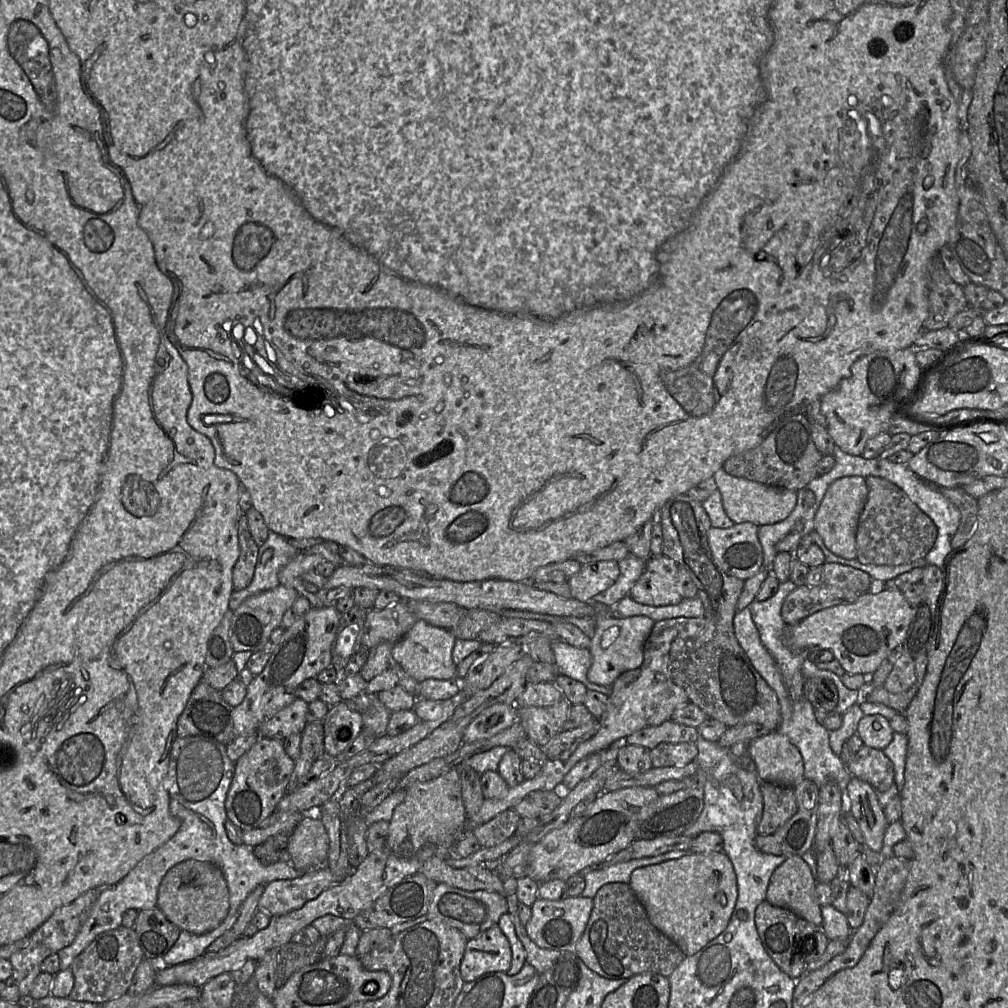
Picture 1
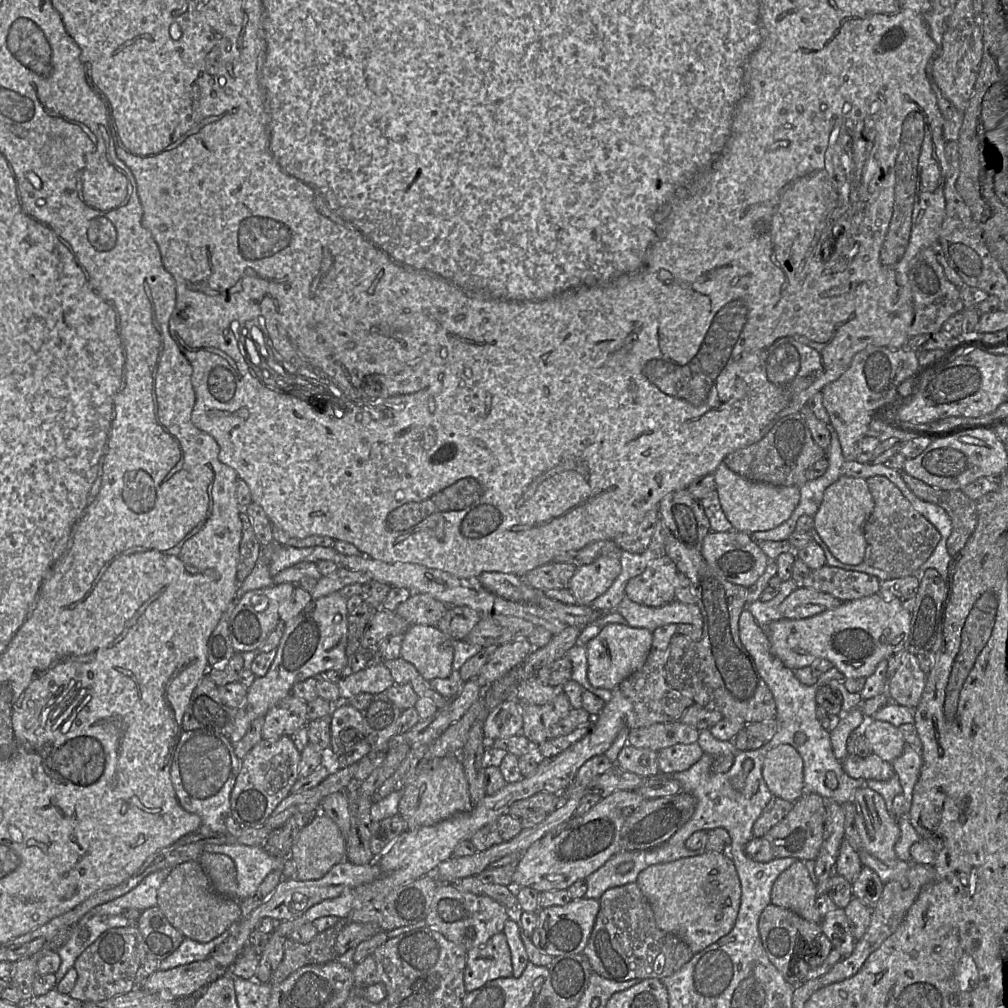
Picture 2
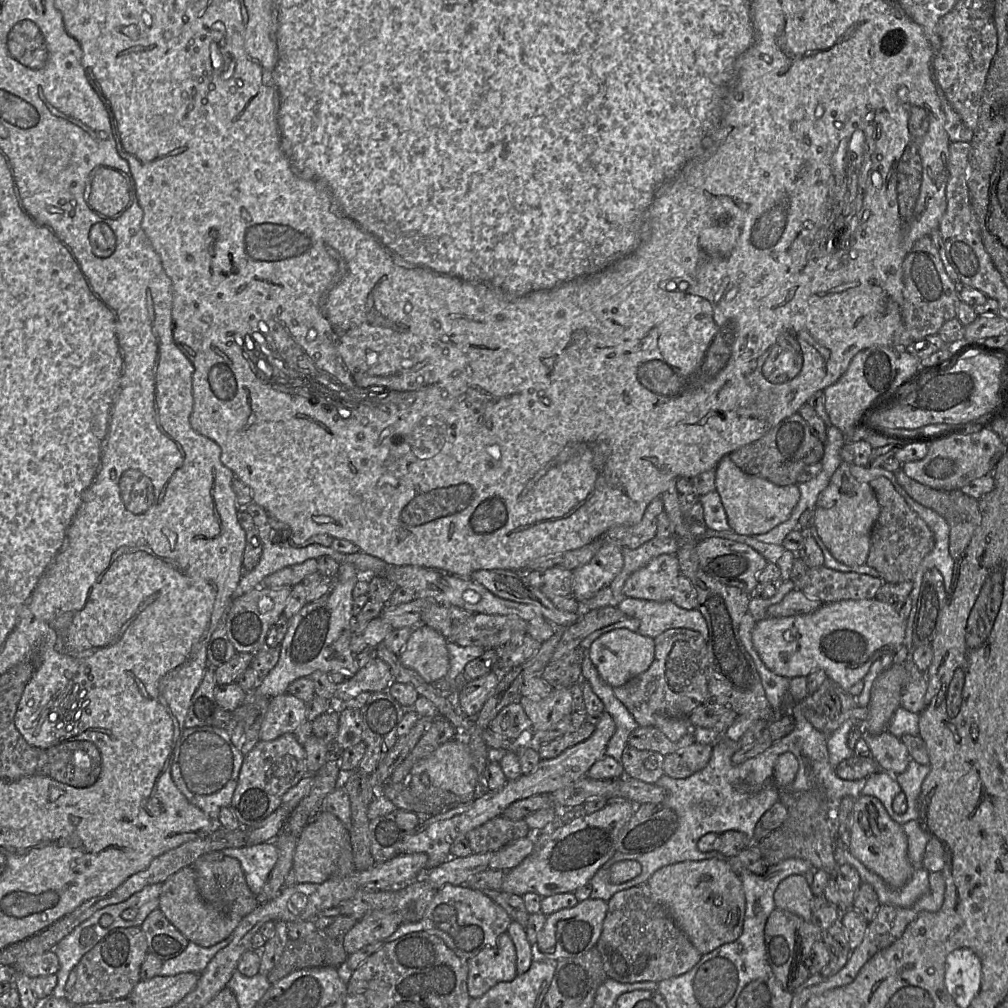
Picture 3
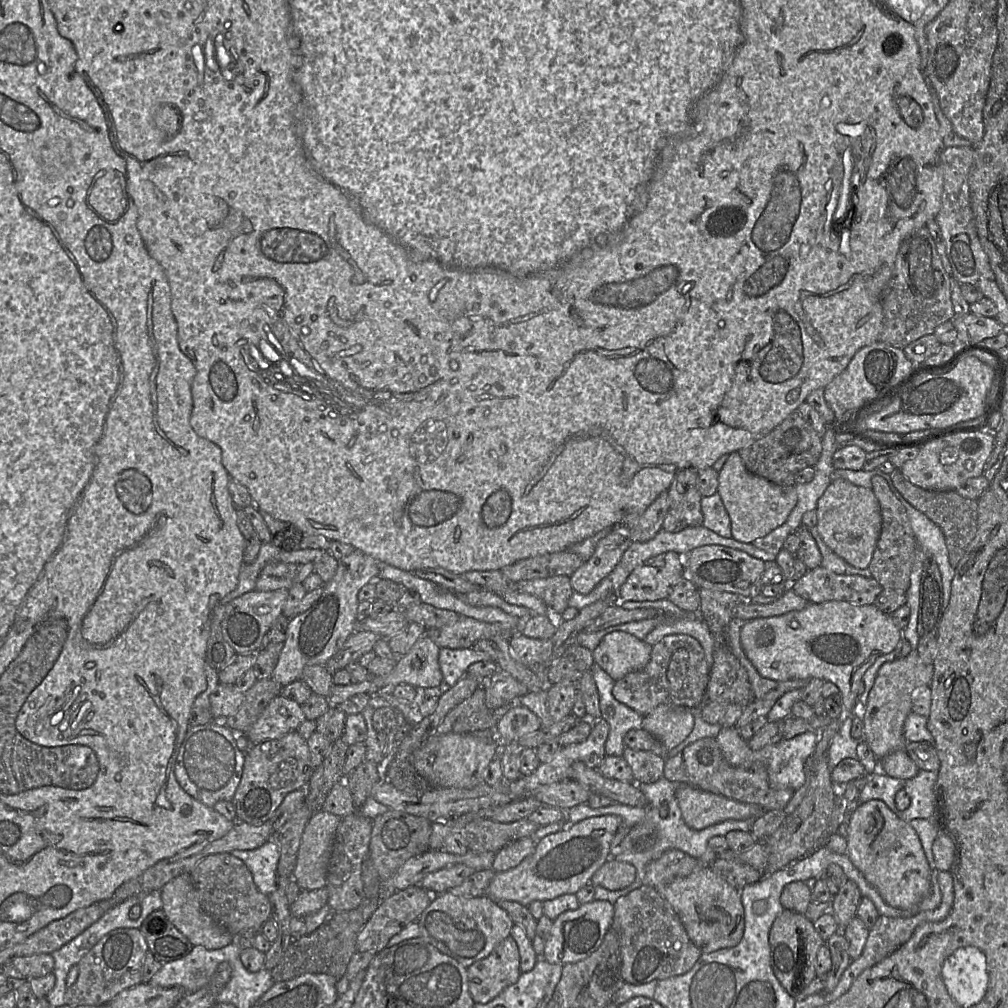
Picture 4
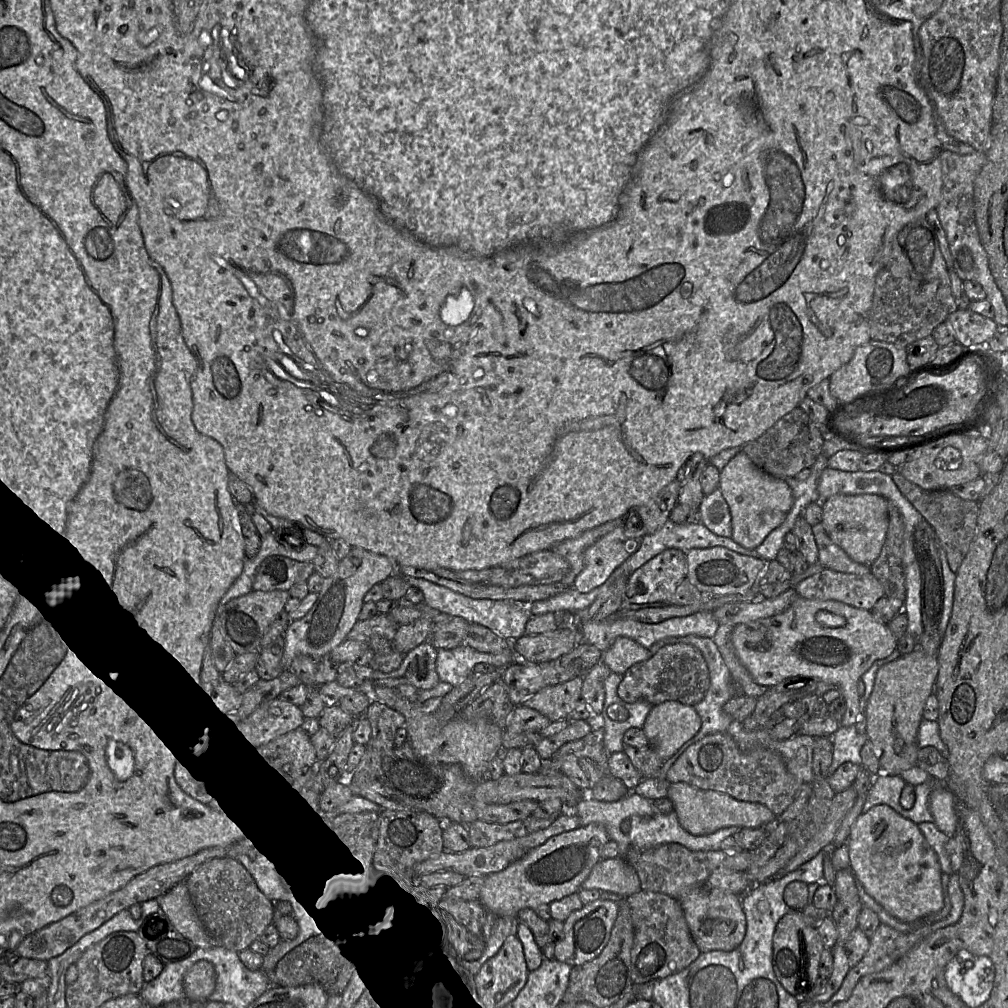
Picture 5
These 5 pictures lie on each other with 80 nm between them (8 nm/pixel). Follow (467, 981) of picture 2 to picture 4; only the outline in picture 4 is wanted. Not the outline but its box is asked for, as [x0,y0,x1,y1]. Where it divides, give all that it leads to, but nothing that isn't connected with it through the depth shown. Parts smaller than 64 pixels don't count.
[467,936,521,1004]

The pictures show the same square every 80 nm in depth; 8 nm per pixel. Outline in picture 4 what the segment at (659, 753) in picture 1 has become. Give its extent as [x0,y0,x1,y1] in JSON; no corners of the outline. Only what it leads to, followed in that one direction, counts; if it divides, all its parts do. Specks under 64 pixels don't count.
[663,738,795,811]

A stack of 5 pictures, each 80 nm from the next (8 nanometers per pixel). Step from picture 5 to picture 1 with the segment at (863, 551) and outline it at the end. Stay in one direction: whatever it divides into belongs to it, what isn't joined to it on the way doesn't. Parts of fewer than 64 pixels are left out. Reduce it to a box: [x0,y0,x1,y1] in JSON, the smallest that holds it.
[815,476,868,559]

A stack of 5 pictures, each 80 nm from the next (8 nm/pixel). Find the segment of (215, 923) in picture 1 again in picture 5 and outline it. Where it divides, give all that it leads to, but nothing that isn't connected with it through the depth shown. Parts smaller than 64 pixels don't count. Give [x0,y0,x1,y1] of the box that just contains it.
[156,882,217,948]

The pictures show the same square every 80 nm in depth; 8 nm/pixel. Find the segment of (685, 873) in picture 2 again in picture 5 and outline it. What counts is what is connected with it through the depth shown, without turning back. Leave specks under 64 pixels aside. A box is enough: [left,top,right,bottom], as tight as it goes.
[677,885,747,953]

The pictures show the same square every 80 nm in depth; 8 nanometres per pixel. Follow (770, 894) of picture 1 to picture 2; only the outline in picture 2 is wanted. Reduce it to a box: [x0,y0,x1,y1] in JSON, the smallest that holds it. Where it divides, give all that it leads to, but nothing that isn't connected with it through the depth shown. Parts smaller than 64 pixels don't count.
[771,860,820,924]

